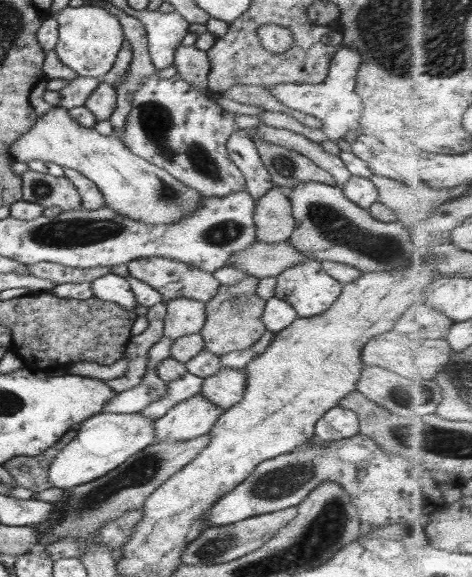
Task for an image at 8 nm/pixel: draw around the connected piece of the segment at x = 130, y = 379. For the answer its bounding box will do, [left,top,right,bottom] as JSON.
[101,302,167,394]

